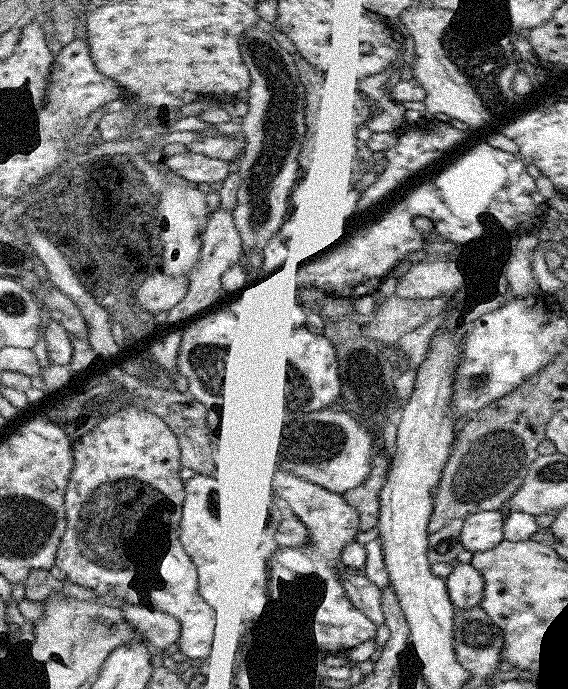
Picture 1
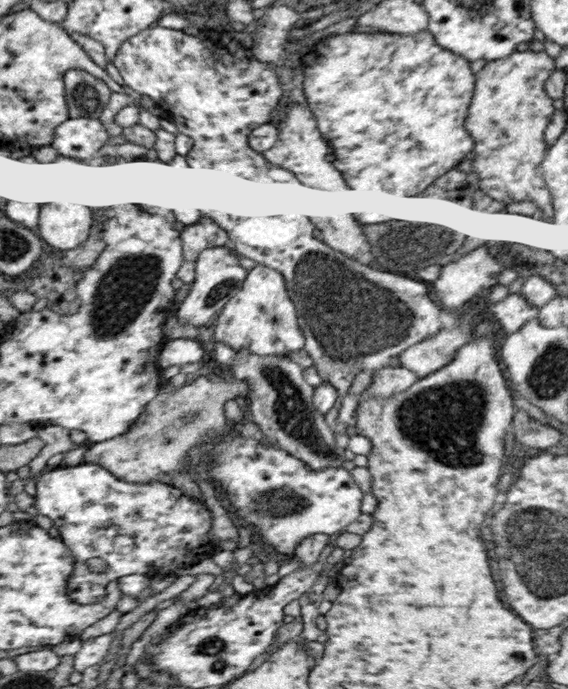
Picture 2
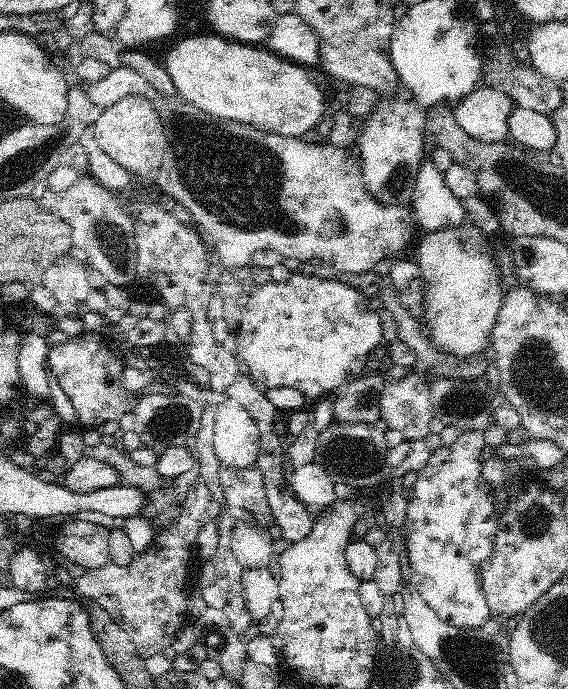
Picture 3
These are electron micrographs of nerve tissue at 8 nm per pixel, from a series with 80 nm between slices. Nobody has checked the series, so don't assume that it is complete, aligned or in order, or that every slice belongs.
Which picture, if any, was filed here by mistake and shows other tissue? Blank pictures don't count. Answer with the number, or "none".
3

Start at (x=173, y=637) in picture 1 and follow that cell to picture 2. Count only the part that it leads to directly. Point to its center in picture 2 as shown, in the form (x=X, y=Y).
(x=400, y=15)

